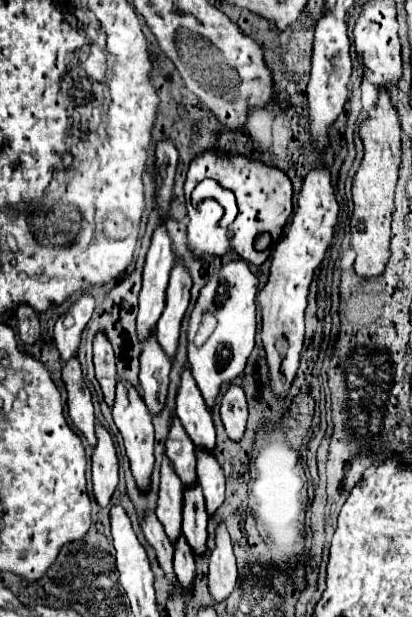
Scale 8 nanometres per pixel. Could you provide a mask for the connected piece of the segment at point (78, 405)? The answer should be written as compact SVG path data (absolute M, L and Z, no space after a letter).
M77 356L63 364L63 382L67 388L67 406L73 424L85 434L91 446L95 446L95 416L93 416L93 402L91 392L83 382L83 372L79 366Z

